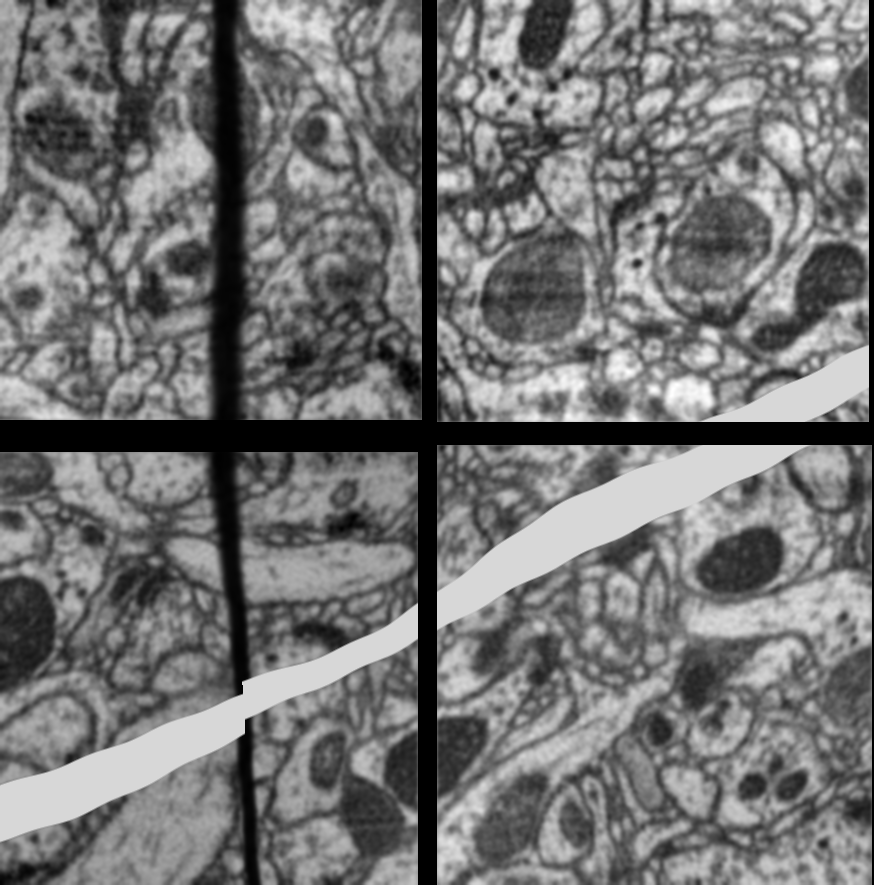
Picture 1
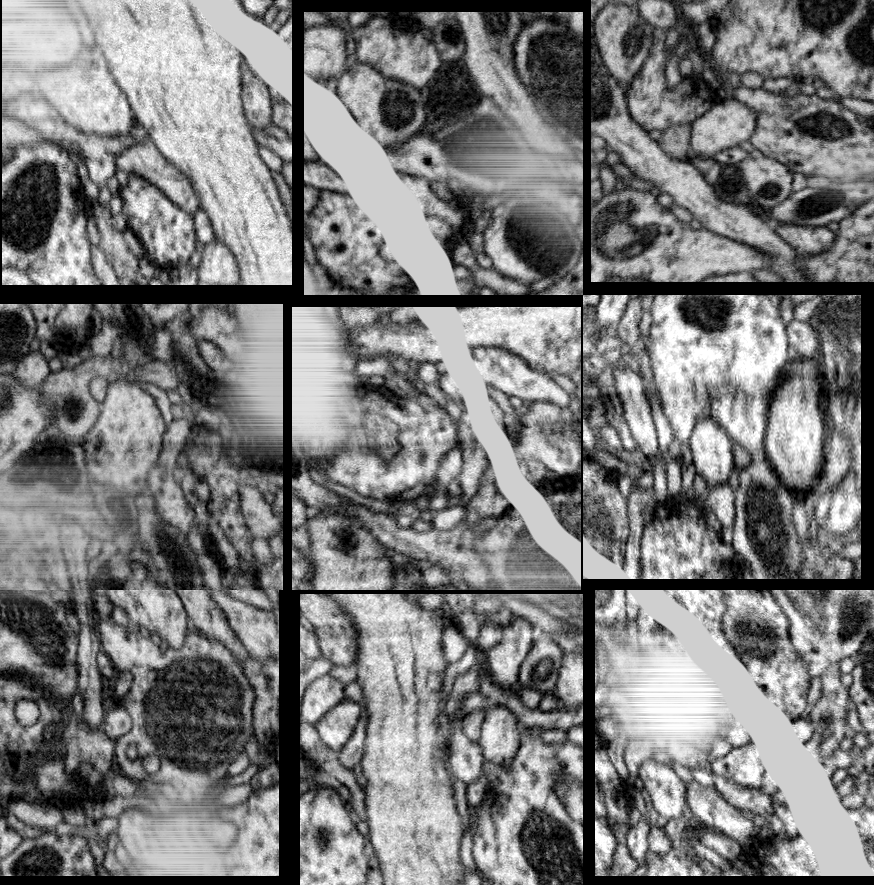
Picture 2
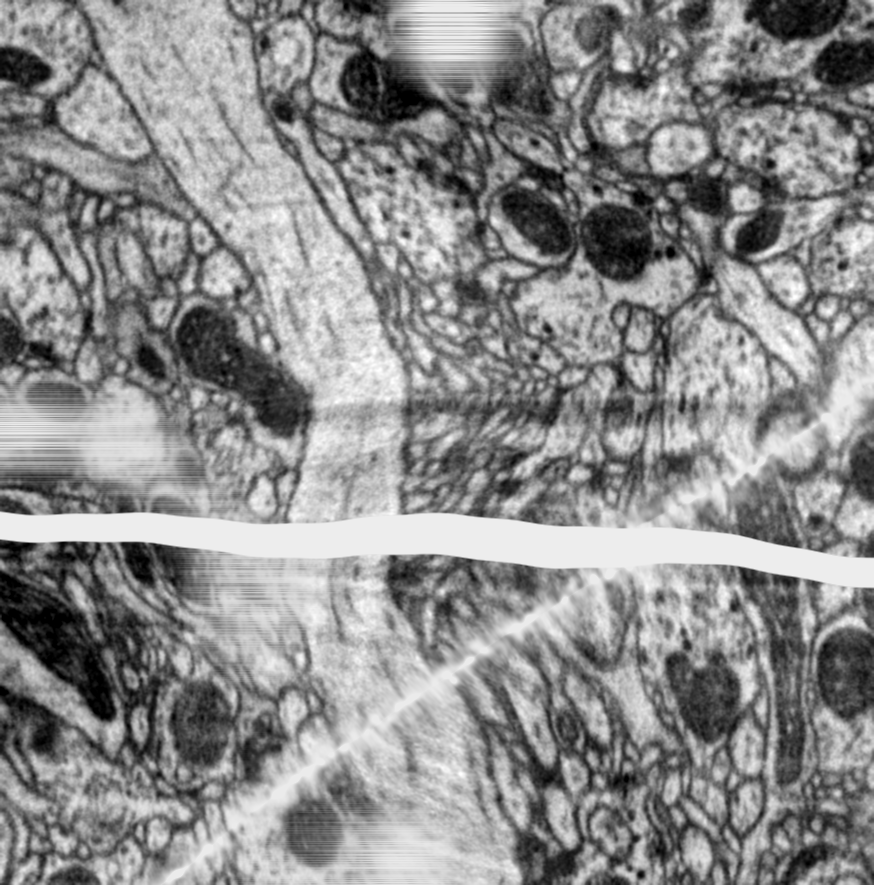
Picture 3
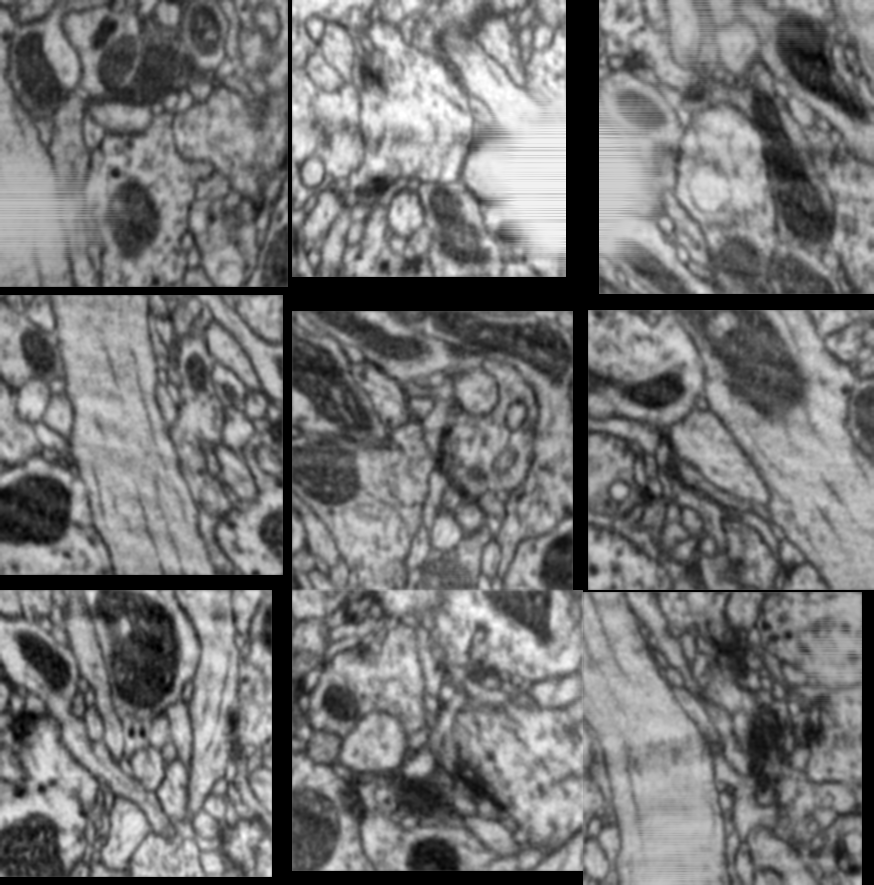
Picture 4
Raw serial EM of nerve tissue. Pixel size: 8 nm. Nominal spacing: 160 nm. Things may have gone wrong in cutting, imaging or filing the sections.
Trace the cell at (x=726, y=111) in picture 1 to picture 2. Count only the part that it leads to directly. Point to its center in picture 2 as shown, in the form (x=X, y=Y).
(x=756, y=800)

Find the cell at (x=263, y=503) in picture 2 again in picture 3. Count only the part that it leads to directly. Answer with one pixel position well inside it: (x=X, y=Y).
(x=262, y=499)

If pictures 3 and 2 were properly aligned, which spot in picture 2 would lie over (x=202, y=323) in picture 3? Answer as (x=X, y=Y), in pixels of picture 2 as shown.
(x=186, y=340)

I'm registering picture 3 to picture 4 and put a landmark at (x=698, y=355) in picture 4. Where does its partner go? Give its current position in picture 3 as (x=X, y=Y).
(x=97, y=17)

